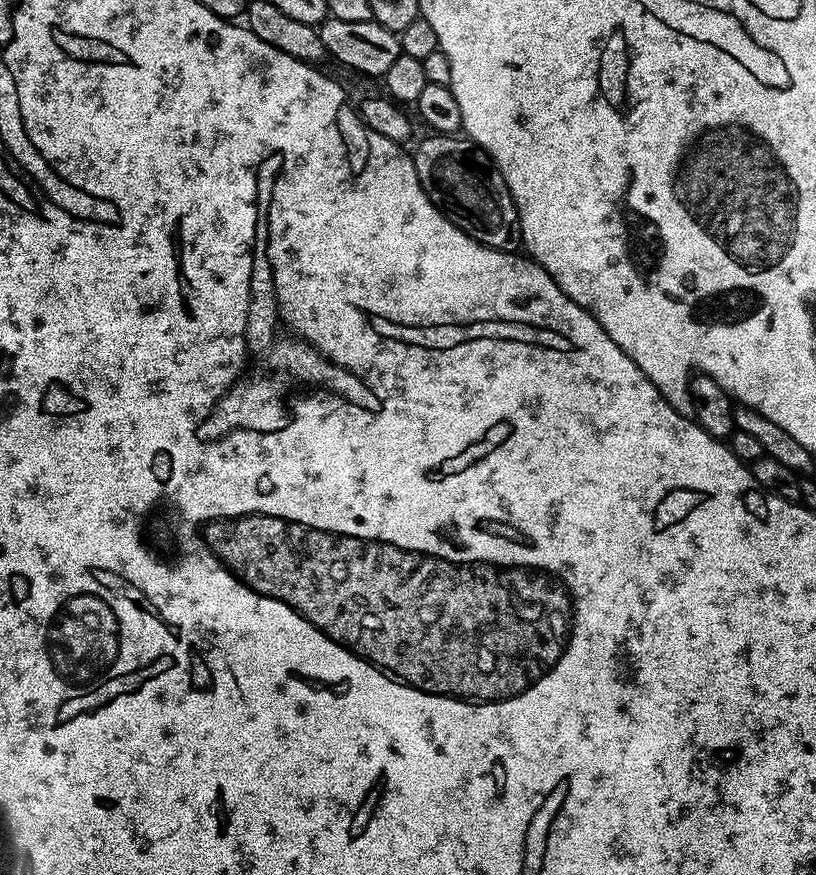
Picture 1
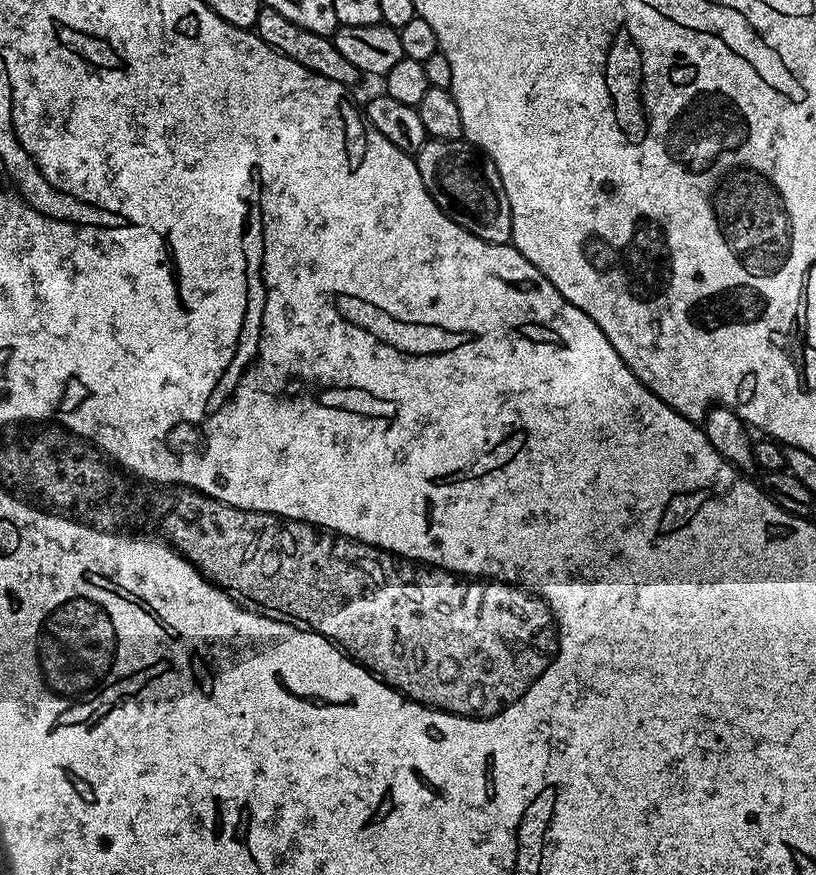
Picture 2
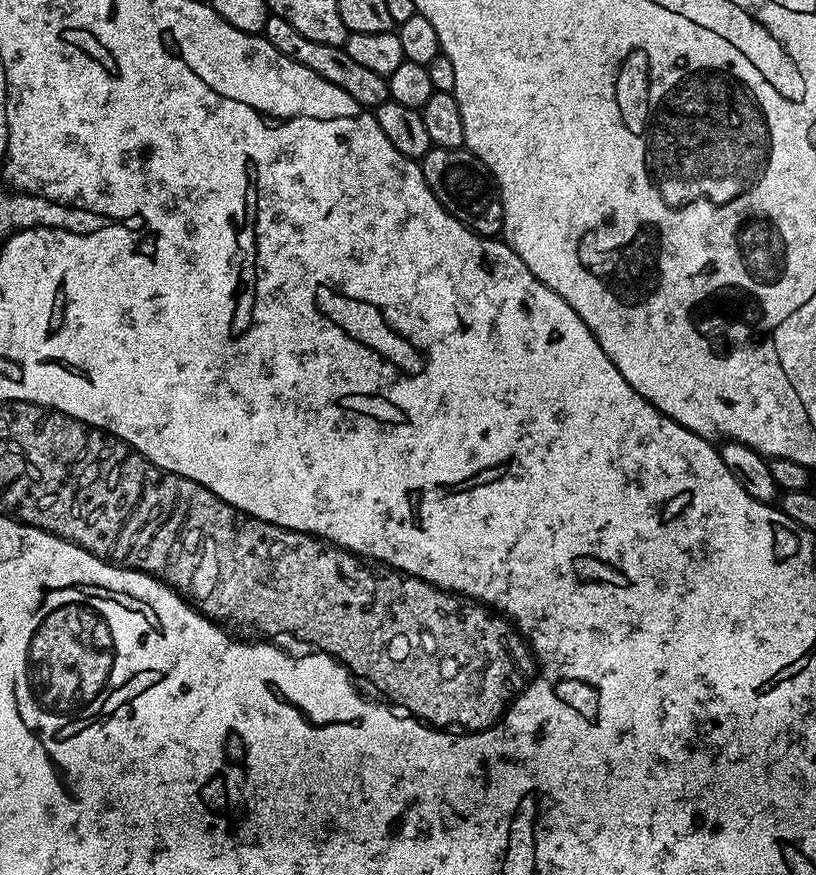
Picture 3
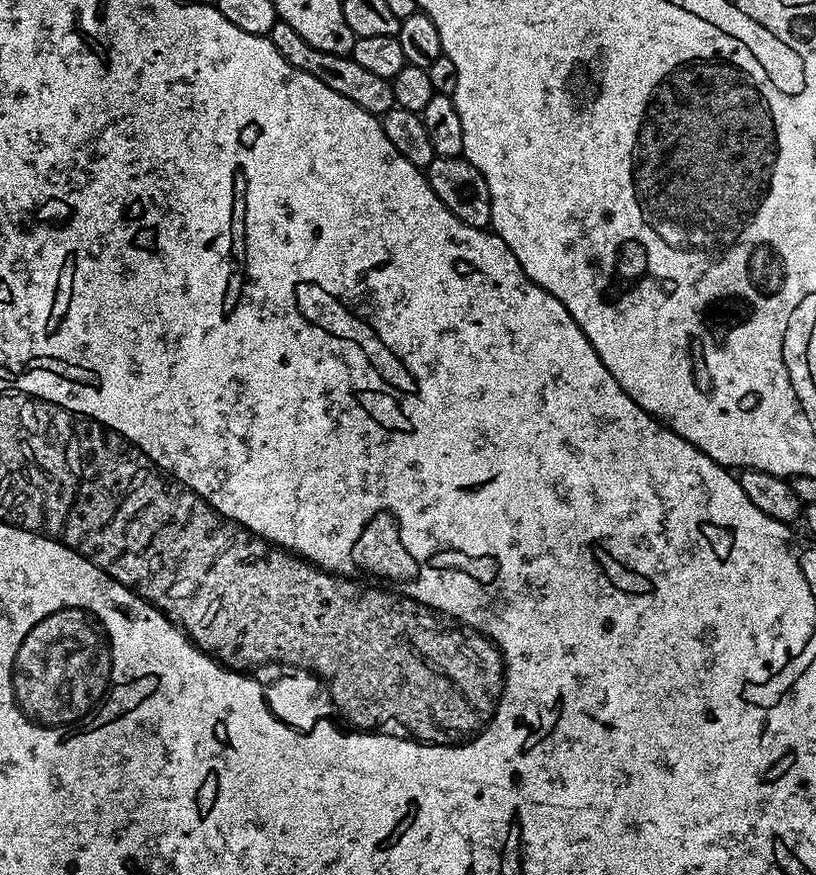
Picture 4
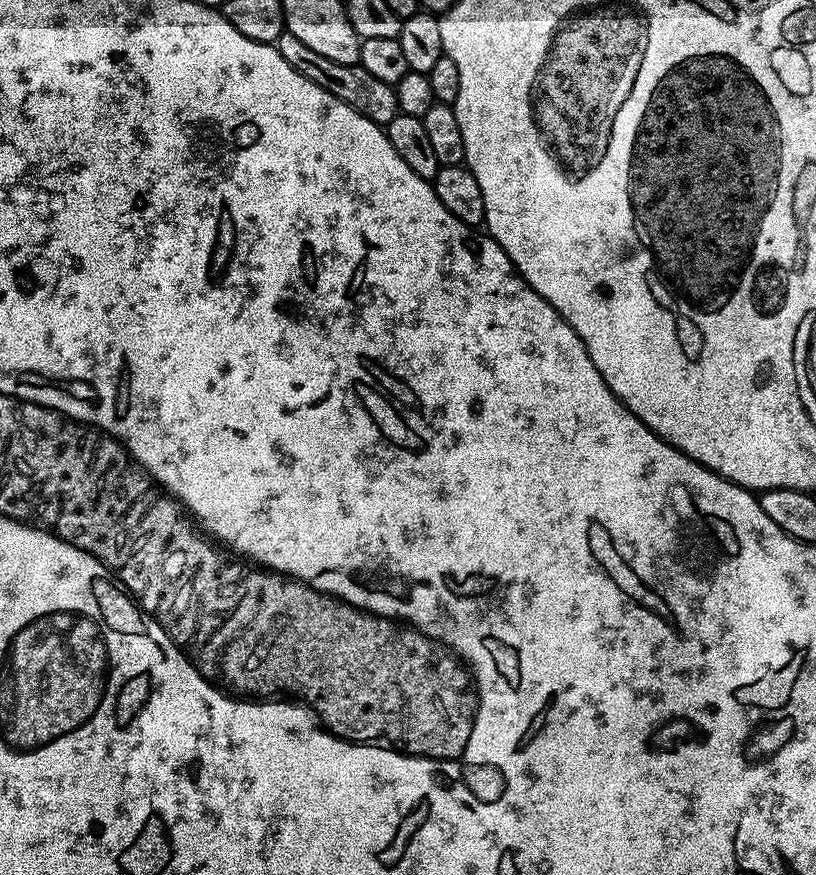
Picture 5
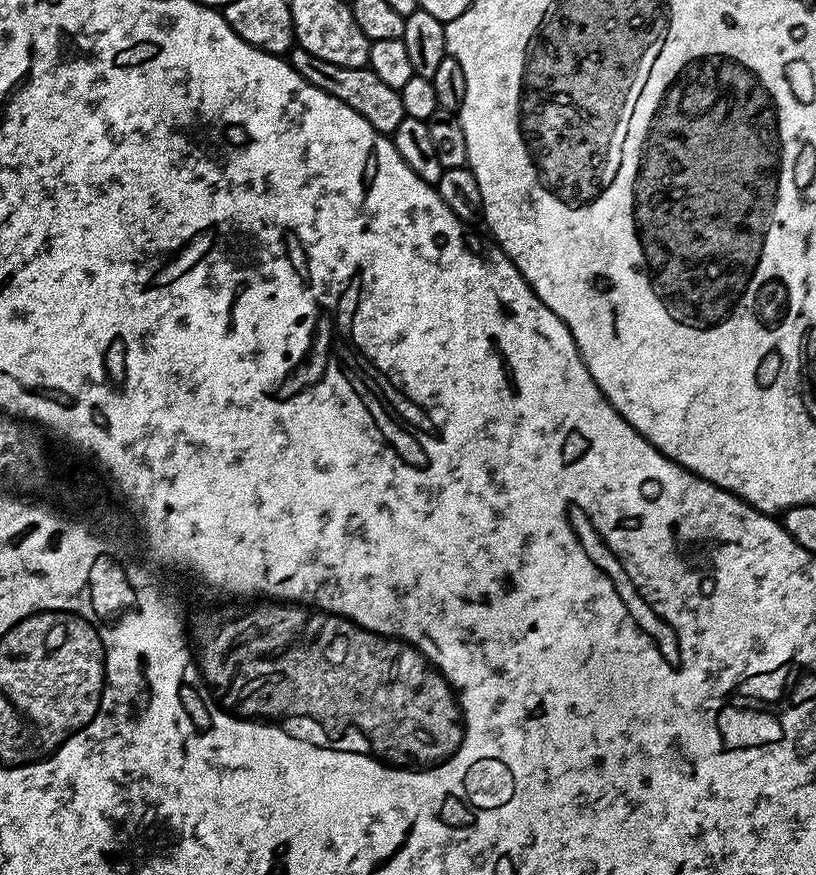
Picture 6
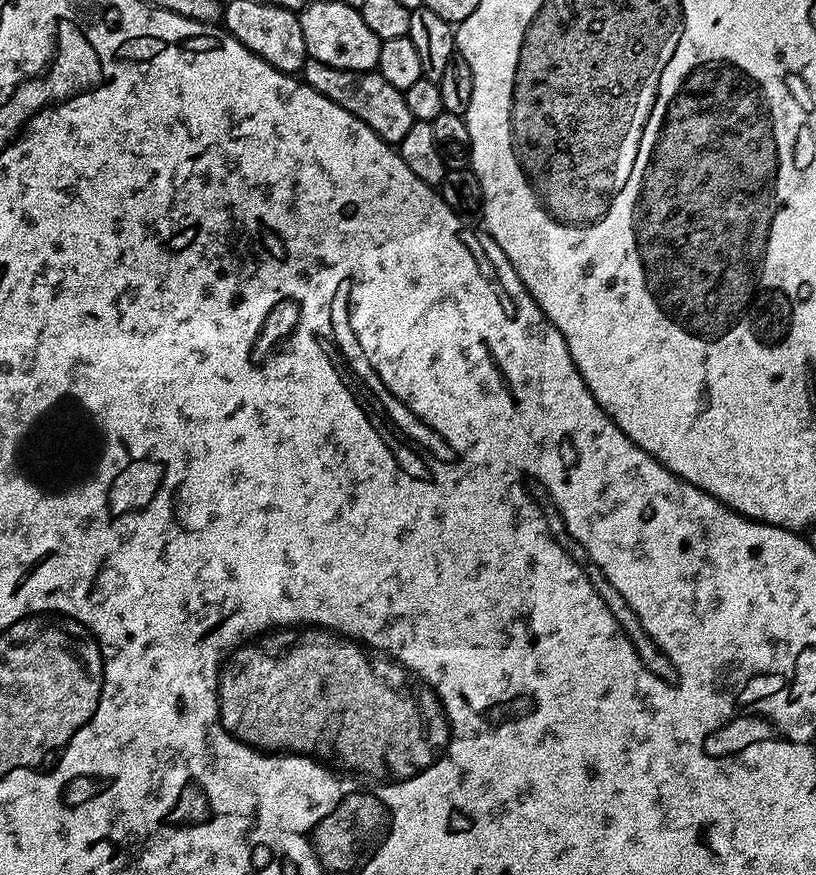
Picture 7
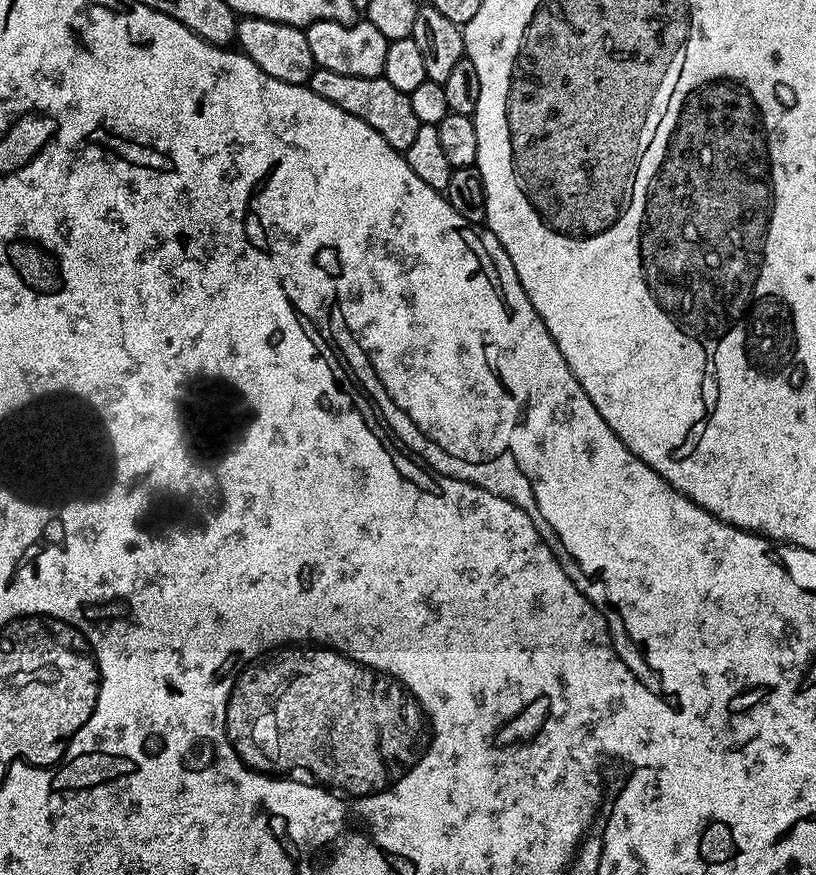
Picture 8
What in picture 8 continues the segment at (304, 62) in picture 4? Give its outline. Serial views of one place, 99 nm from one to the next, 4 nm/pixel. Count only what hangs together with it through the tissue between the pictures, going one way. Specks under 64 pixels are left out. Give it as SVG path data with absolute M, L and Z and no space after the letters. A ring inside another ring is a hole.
M317 67L307 82L307 88L318 98L326 98L326 102L334 102L338 110L346 110L346 114L354 114L362 118L397 152L407 153L410 142L414 142L421 124L414 114L414 106L410 106L407 92L390 86L390 82L382 75L374 78L358 78L346 74L334 74L334 70Z

